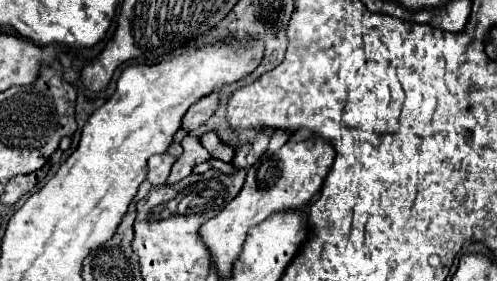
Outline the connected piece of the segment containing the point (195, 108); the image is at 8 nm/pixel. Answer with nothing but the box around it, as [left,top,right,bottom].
[181,94,217,132]

